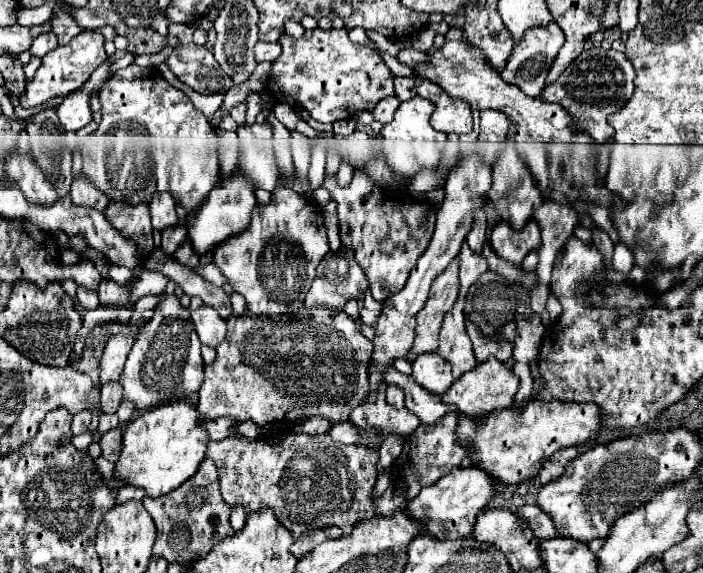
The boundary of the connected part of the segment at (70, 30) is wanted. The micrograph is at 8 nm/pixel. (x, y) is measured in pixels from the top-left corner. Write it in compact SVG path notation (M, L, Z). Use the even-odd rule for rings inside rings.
M57 1L55 3L55 13L57 15L51 17L51 31L57 35L59 45L67 45L75 35L83 33L83 27L77 25L77 21L71 17L71 13L63 11L65 5L67 5L65 1Z

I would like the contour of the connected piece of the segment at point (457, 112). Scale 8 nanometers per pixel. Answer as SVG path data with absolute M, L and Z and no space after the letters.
M415 79L417 85L417 95L423 99L429 99L435 105L435 111L431 115L431 125L433 129L441 133L471 133L473 129L473 117L469 105L465 101L457 101L449 97L437 83L425 81L425 79Z

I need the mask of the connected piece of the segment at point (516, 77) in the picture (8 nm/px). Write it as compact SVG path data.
M551 21L545 27L533 27L515 45L515 49L511 51L511 55L509 55L507 63L505 63L505 69L499 71L499 75L503 77L505 83L517 85L525 95L539 97L539 93L545 87L545 79L547 79L547 73L549 73L549 69L553 65L553 59L557 57L557 51L561 49L563 43L565 43L565 35L563 35L561 27L555 21Z

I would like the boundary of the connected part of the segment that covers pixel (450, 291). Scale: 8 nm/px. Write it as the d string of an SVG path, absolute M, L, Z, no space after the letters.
M459 255L431 283L429 299L425 307L417 313L417 337L413 343L413 353L409 353L407 357L409 361L413 361L415 355L437 349L443 317L457 301L457 295L459 295Z

